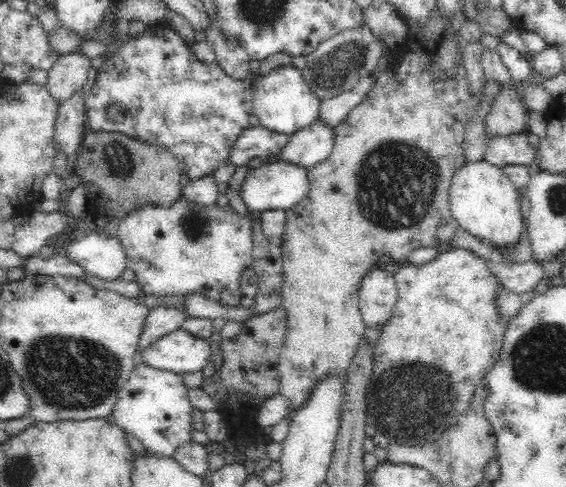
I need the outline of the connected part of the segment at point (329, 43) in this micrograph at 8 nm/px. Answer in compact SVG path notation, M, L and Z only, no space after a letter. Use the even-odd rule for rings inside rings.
M367 25L345 29L320 42L313 52L306 54L306 64L301 72L311 91L322 101L353 88L359 80L374 71L380 63L383 50L385 42L375 37Z

